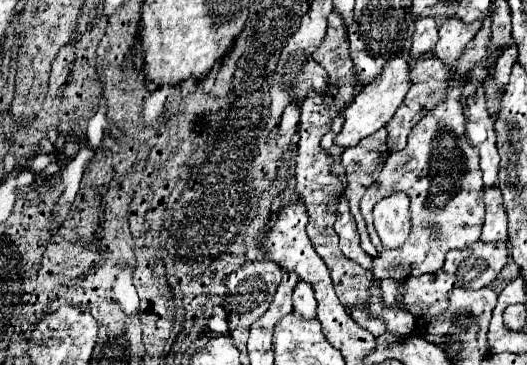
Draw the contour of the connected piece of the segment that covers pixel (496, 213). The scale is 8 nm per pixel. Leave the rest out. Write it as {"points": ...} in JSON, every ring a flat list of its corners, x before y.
{"points":[[485,186,485,222,483,222,483,242,505,242,507,240,507,214,503,208,503,194,495,186]]}

